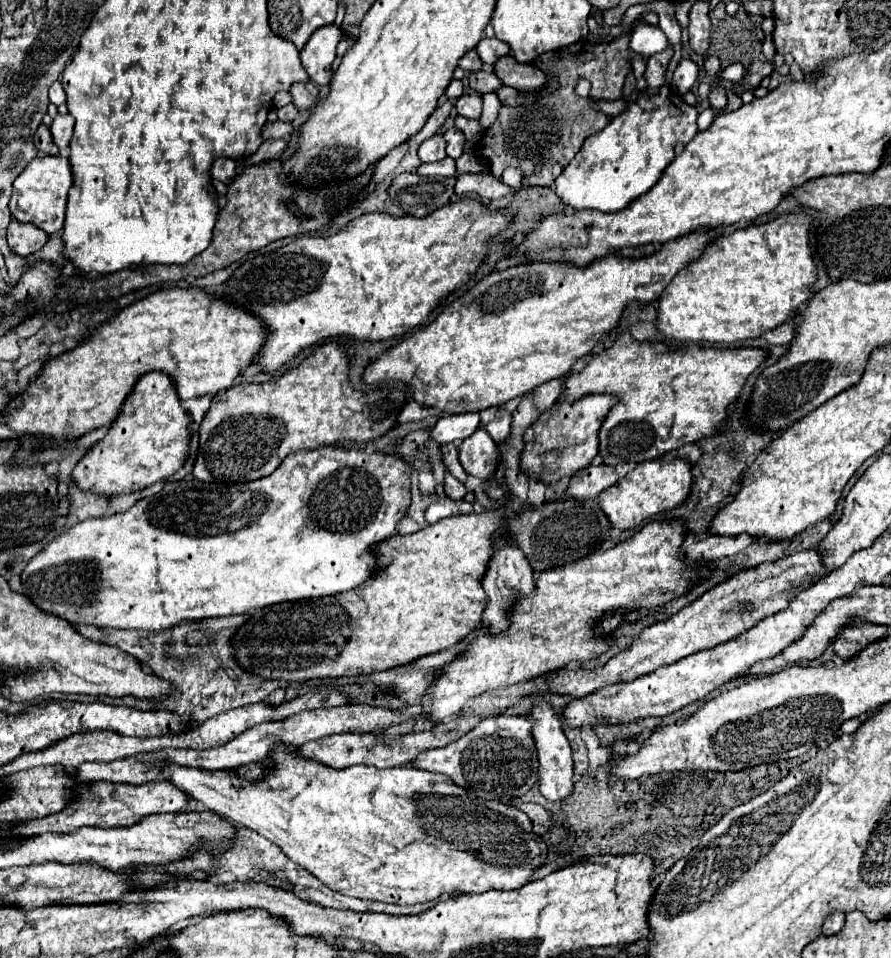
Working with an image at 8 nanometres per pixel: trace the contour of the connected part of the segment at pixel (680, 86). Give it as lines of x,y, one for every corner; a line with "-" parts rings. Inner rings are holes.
682,57
672,73
672,91
678,95
688,93
696,81
698,81
698,65
691,59

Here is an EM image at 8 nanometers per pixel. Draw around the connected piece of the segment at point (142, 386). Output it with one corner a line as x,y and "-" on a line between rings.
150,371
142,375
128,395
108,435
98,441
74,467
72,477
80,489
106,497
134,493
154,485
156,481
164,481
188,459
190,423
192,419
180,405
180,397
170,375
164,371

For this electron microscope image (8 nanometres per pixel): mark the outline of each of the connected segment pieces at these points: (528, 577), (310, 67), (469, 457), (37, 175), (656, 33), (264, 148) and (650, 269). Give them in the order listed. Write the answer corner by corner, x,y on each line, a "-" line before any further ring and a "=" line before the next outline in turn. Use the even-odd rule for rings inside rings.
500,537
500,541
496,541
496,553
488,565
482,587
488,595
488,605
482,613
482,623
488,625
490,633
496,633
496,635
504,633
504,629
508,629
508,613
514,607
514,603
518,601
518,597
528,595
534,589
534,571
528,565
528,561
524,559
524,553
516,545
510,545
504,537
=
328,25
312,33
308,45
300,51
300,61
316,85
328,85
332,79
332,61
336,47
342,39
342,31
336,25
=
478,429
460,445
460,463
468,475
488,481
496,473
496,461
500,461
498,445
488,437
484,429
=
38,155
32,159
24,173
16,177
14,181
14,193
10,199
10,211
12,217
20,223
32,223
38,229
46,231
48,235
58,233
64,225
64,209
66,209
66,195
72,187
72,171
68,165
68,159
56,155
=
638,23
630,39
630,49
642,57
652,57
652,53
664,51
664,45
668,45
668,39
662,29
654,25
=
284,137
282,139
266,139
252,157
244,159
244,165
260,165
264,161
278,159
286,147
288,147
288,139
284,139
=
700,227
688,235
664,243
662,249
650,257
620,259
606,255
592,261
588,267
576,267
570,261
538,261
496,271
448,305
436,317
436,321
432,321
432,325
414,331
396,347
382,353
372,365
366,367
364,381
368,385
378,385
380,381
390,379
402,381
410,387
412,397
418,403
436,407
444,413
470,413
500,407
508,399
522,397
550,379
564,377
576,359
588,355
606,333
618,327
630,301
638,301
642,305
658,301
660,293
674,279
674,275
696,261
714,239
716,229

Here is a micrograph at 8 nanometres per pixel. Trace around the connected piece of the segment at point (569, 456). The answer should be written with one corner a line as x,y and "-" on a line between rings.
584,395
572,403
558,399
550,409
546,409
534,423
534,441
526,441
524,433
524,449
520,453
520,469
546,485
574,475
582,467
590,465
598,455
598,431
608,415
610,407
616,405
618,397
614,395

